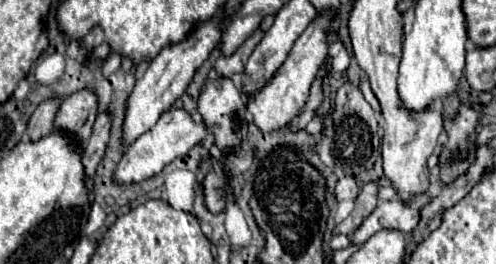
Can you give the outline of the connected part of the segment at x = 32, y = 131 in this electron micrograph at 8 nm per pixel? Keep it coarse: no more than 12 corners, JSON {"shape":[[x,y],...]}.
{"shape":[[59,99],[43,101],[27,121],[27,139],[39,141],[53,129]]}

